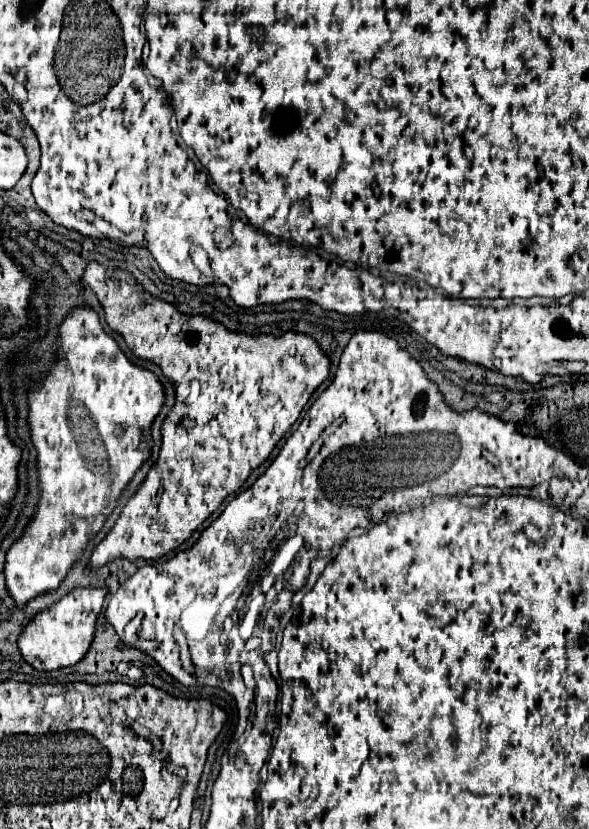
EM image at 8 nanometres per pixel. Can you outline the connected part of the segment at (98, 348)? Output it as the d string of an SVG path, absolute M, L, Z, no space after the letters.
M75 308L61 324L59 344L61 352L51 376L45 376L39 384L31 384L29 392L29 426L39 454L43 496L29 530L7 554L5 586L17 608L25 608L29 600L57 590L71 566L81 560L89 540L103 528L135 472L149 460L151 454L139 450L139 444L143 436L151 434L153 420L165 404L165 388L159 378L153 372L135 366L125 356L117 342L101 328L95 310Z

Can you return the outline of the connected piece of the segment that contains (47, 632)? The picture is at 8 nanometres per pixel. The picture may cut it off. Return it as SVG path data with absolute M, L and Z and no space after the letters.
M75 588L55 606L37 614L37 620L33 620L21 634L21 654L25 656L25 662L35 670L57 670L75 666L83 660L91 648L97 616L107 592L107 588Z

